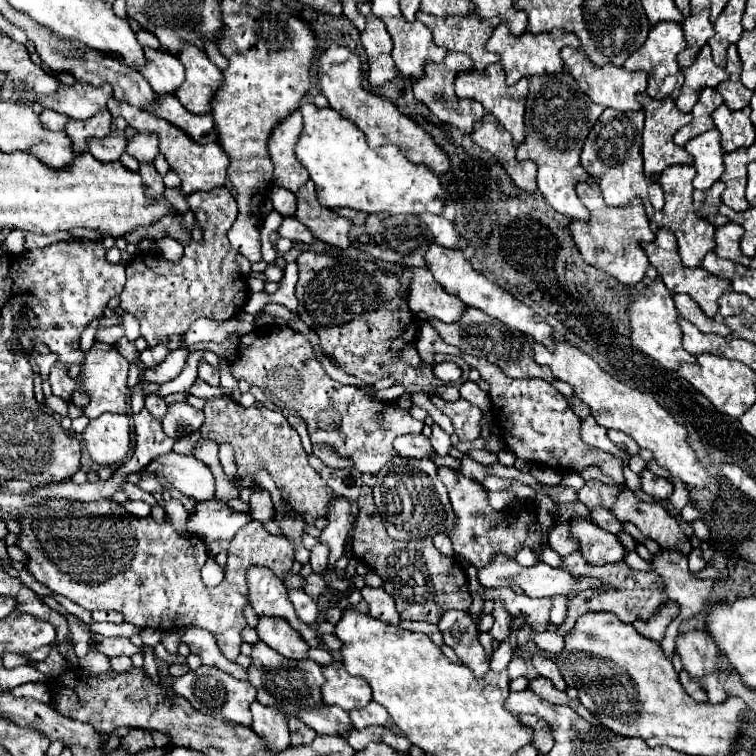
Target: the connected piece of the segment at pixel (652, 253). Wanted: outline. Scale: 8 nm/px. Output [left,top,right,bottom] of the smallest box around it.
[642,227,730,317]

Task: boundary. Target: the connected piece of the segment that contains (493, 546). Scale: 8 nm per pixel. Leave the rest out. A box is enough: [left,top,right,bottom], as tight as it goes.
[438,467,542,567]

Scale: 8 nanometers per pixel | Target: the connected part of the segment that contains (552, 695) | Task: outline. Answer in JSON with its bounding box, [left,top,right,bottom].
[528,677,602,727]

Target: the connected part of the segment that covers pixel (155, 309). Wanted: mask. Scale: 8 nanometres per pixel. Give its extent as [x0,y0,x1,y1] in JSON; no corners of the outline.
[120,187,248,347]

